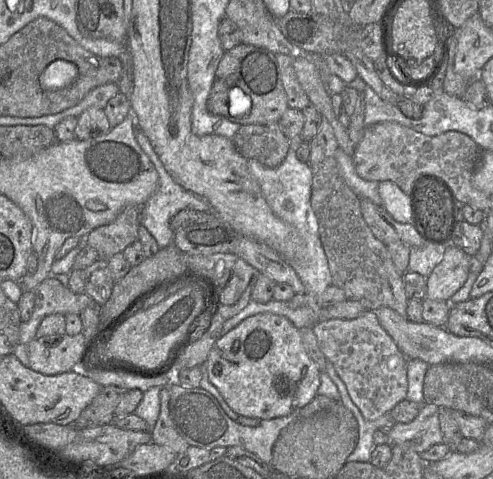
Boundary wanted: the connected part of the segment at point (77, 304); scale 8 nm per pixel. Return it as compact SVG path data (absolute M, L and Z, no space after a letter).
M47 277L34 290L35 306L30 319L20 325L19 343L36 338L41 320L50 314L76 314L87 307L99 305L85 293L77 294L54 277Z

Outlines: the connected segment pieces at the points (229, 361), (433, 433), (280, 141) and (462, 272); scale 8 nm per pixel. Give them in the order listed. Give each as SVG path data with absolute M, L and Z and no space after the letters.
M261 313L221 335L206 360L209 381L241 416L270 420L284 417L317 395L321 371L307 353L300 330L287 318Z
M423 404L417 417L410 423L395 423L387 434L389 445L408 447L418 454L443 443L439 423L439 407Z
M278 123L241 125L233 136L232 142L247 160L256 160L268 168L276 168L281 165L290 149L290 140L285 137Z
M449 244L442 261L427 277L425 299L449 301L468 278L472 255Z

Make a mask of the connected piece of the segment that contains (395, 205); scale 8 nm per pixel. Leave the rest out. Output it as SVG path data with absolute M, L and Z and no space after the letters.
M391 181L379 182L378 190L382 199L382 206L395 221L402 224L413 223L411 196L406 195Z

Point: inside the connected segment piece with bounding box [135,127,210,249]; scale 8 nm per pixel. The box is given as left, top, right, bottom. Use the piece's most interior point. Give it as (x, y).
(169, 198)

